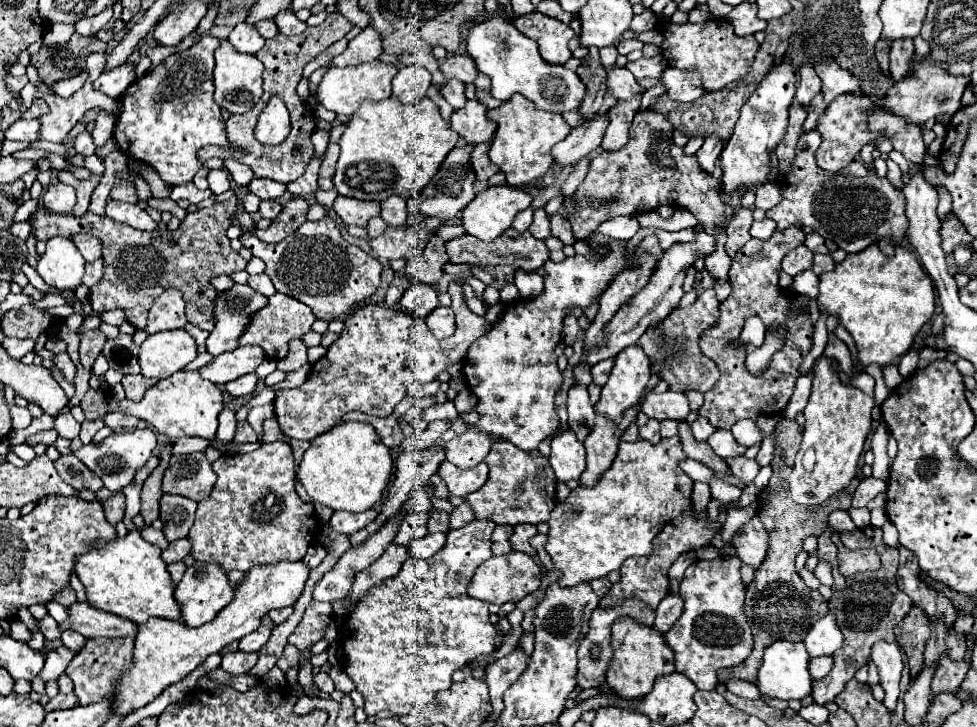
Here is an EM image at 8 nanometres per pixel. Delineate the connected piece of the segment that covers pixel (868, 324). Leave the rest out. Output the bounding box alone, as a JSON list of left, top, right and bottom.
[818,244,936,376]

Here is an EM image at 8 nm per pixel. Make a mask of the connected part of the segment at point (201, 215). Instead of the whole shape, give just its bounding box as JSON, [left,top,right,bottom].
[32,198,246,330]

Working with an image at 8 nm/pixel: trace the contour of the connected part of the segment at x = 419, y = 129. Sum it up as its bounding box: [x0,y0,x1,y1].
[334,96,460,202]

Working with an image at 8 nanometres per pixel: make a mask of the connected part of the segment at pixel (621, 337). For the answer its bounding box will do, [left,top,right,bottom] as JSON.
[588,224,714,364]

